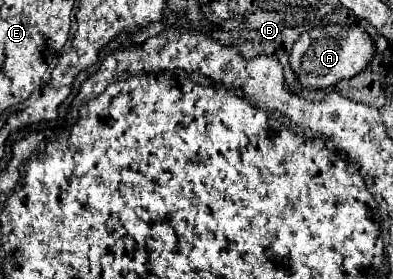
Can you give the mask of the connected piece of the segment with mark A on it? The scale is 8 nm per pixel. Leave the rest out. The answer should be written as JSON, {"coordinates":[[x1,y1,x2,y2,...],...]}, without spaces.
{"coordinates":[[329,24,303,32,291,50,291,68,305,88,327,88,343,78,353,78,375,58,373,38,357,24]]}

